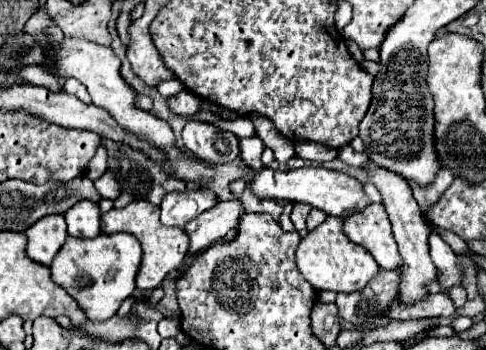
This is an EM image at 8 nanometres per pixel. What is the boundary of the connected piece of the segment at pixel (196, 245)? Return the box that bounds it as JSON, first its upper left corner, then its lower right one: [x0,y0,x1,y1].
[183,201,243,257]

